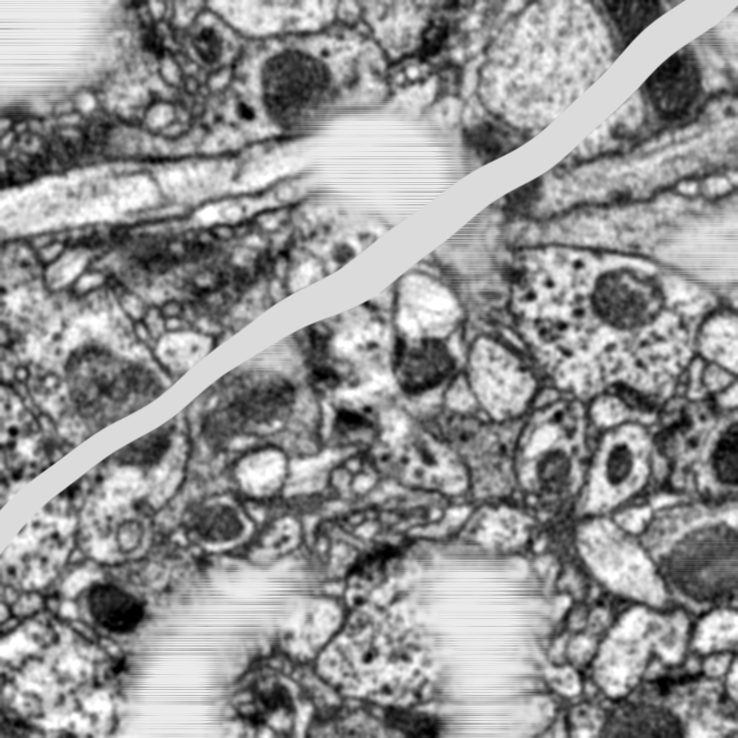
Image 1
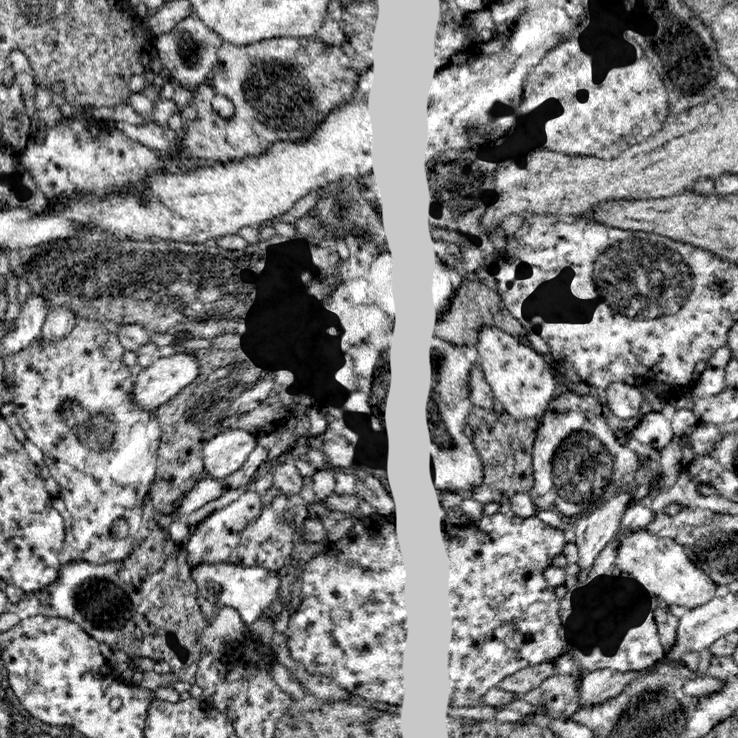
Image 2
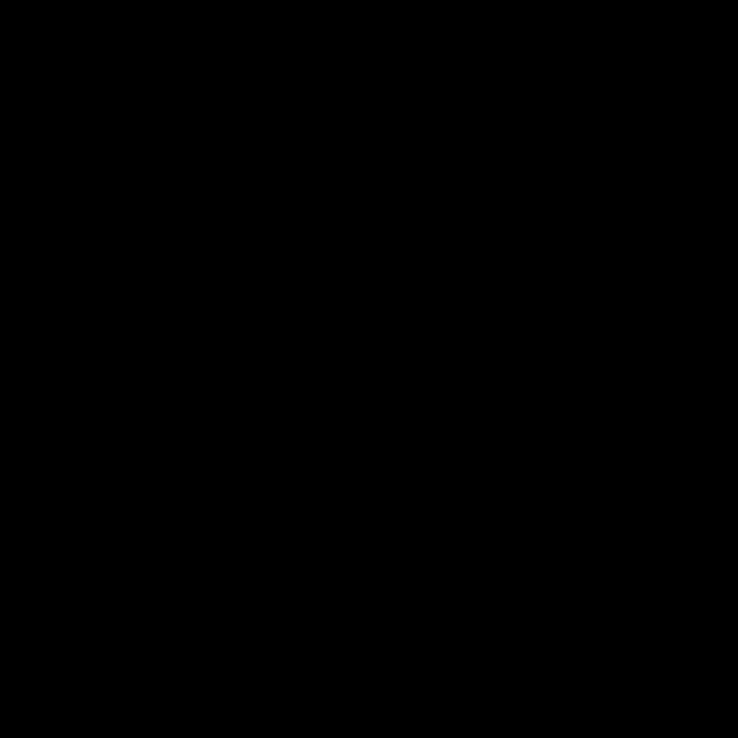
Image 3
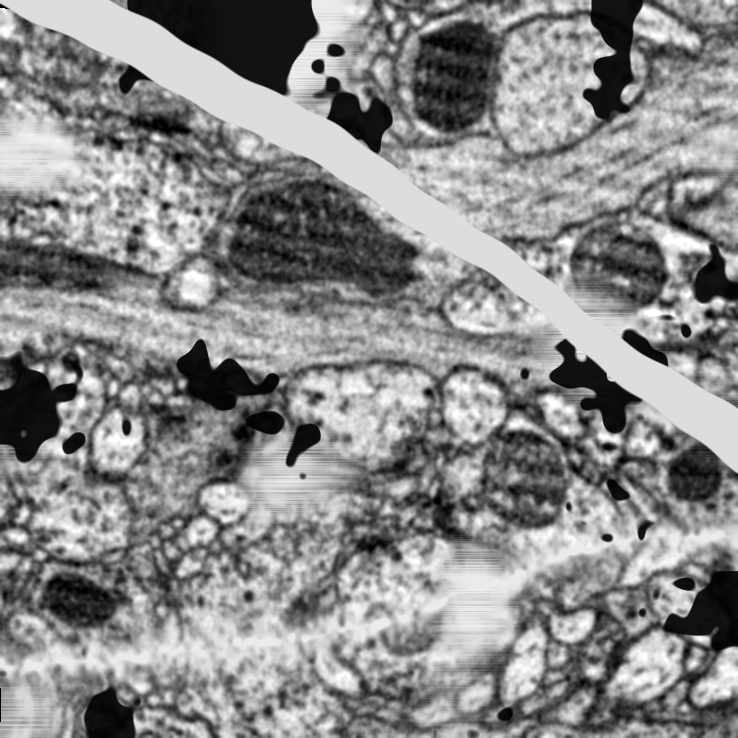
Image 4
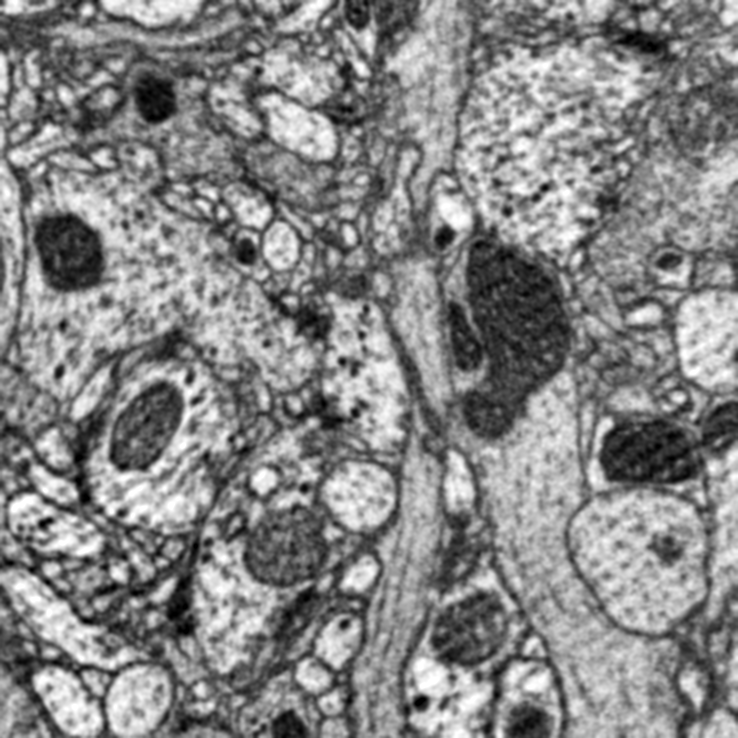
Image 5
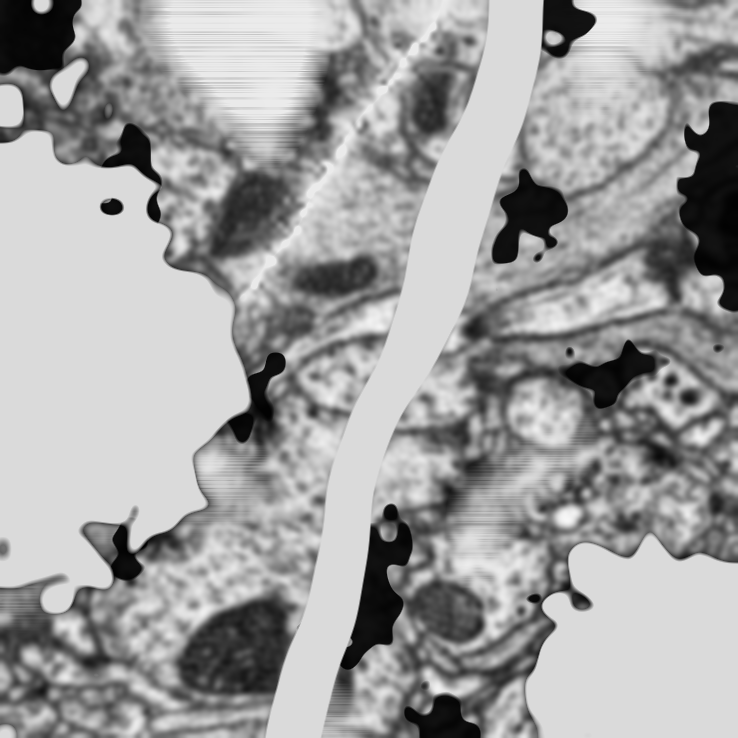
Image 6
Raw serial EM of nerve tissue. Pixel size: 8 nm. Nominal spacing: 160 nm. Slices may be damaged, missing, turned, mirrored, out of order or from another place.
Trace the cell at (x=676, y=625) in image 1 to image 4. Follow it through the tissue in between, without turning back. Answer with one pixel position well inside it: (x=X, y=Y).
(x=479, y=695)

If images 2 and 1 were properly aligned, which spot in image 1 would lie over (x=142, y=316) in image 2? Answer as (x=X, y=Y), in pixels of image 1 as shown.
(x=146, y=296)

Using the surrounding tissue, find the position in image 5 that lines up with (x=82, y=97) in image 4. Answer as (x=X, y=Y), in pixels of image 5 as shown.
(x=661, y=127)

